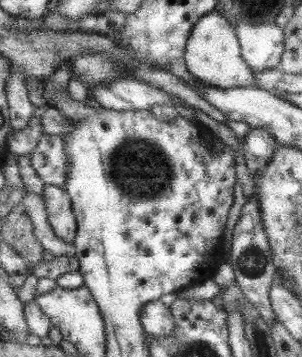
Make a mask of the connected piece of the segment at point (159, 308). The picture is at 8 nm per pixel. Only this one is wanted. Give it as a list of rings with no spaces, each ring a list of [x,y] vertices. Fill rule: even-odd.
[[[161,301],[148,302],[140,312],[140,322],[147,335],[156,337],[169,336],[174,333],[176,322],[170,306]]]

